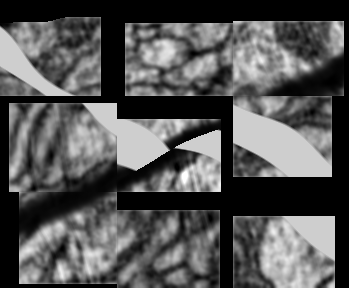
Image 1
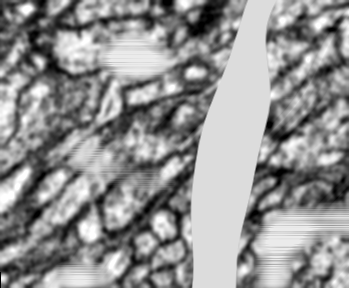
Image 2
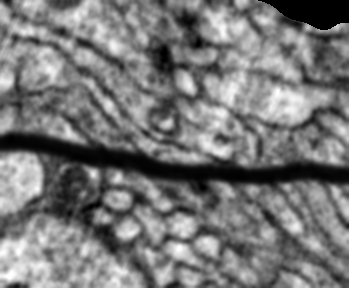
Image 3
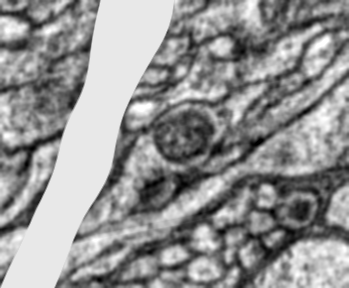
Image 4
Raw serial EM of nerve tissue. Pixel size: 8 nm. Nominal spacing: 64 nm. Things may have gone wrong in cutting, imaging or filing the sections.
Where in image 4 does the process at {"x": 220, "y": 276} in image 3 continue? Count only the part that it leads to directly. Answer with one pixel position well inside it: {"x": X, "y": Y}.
{"x": 171, "y": 279}

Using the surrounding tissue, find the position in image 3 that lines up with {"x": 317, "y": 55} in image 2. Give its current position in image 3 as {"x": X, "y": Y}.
{"x": 82, "y": 80}

